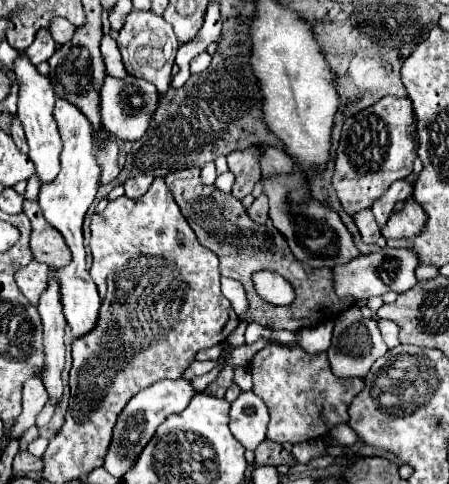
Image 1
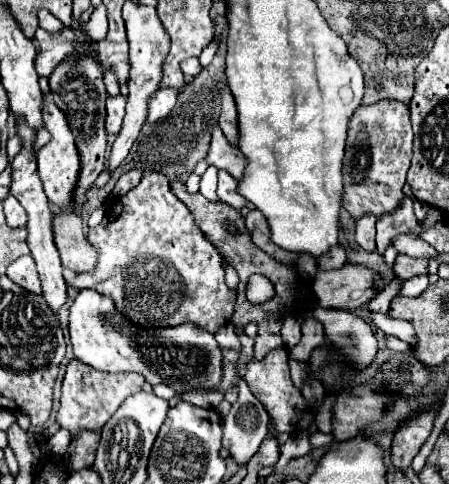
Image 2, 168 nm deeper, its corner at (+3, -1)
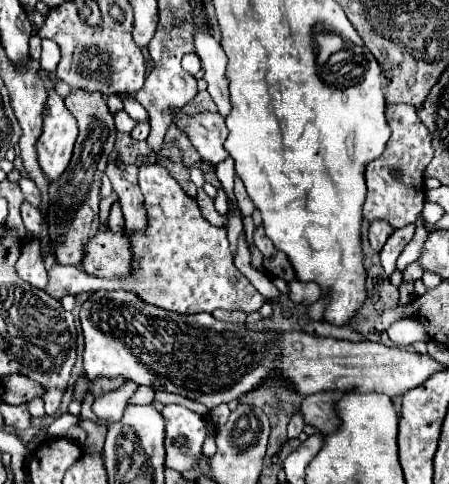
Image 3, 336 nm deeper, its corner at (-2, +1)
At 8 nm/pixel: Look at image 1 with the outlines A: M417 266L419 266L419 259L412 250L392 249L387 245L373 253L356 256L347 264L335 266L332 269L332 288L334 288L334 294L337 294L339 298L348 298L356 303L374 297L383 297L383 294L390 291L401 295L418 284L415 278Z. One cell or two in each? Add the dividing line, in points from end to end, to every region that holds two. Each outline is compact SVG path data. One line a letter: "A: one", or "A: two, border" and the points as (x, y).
A: one

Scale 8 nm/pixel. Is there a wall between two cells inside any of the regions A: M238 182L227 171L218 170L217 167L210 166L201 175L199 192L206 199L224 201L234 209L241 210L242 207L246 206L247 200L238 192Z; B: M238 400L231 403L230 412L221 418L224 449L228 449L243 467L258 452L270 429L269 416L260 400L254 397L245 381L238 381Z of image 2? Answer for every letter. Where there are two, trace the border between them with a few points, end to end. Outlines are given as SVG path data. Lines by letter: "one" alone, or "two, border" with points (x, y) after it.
A: two, border (219, 170), (216, 184), (216, 194), (219, 199)
B: one

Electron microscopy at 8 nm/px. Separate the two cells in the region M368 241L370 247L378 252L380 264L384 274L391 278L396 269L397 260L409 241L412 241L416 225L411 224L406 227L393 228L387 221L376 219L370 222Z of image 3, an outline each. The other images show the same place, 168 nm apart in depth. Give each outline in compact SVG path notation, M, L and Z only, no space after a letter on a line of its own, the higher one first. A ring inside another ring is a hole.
M376 219L370 223L368 229L370 247L372 247L374 251L380 252L380 249L384 247L385 242L389 239L390 235L392 235L393 231L395 231L395 228L393 228L392 225L389 225L387 221L381 219Z
M411 224L406 227L395 229L389 239L385 242L384 247L378 252L380 264L383 267L384 274L387 278L391 278L396 269L397 260L403 252L403 249L409 241L412 241L416 225Z

